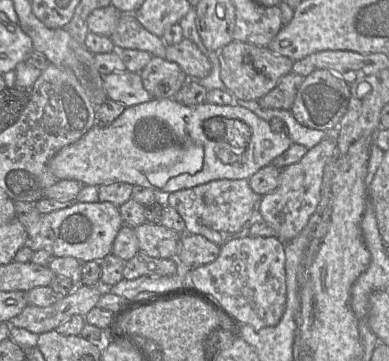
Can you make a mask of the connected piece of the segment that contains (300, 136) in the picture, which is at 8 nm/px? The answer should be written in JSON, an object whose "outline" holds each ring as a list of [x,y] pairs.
{"outline":[[[234,99],[234,104],[245,107],[255,113],[260,118],[269,122],[272,118],[280,118],[286,123],[288,128],[288,136],[293,143],[301,144],[307,149],[311,149],[317,145],[326,135],[326,132],[306,127],[300,124],[292,115],[290,110],[284,109],[265,109],[262,108],[257,100],[239,100]]]}

